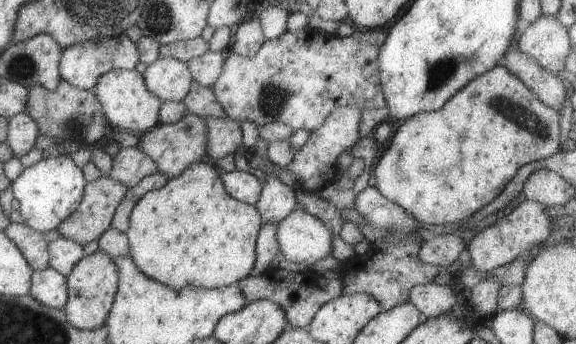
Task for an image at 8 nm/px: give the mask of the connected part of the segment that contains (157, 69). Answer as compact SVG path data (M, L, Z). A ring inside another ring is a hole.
M158 57L145 68L141 77L147 91L162 102L182 100L193 80L186 62L173 57Z

